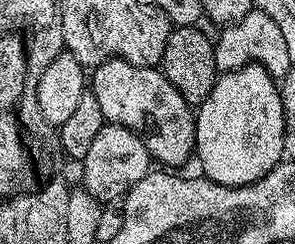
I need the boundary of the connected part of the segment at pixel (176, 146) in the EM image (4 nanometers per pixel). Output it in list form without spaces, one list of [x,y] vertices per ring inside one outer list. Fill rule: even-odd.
[[[106,59],[90,72],[89,91],[95,96],[104,120],[137,133],[156,164],[179,169],[187,158],[192,158],[195,111],[158,66],[138,67],[124,59]]]

